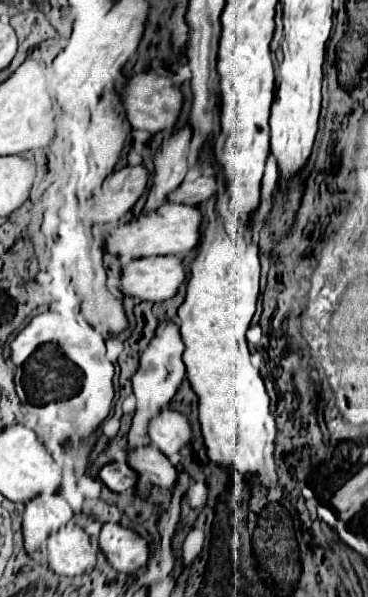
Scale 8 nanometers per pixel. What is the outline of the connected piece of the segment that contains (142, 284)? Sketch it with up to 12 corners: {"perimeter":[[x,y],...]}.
{"perimeter":[[181,257],[123,265],[119,291],[143,301],[175,297],[187,277]]}

